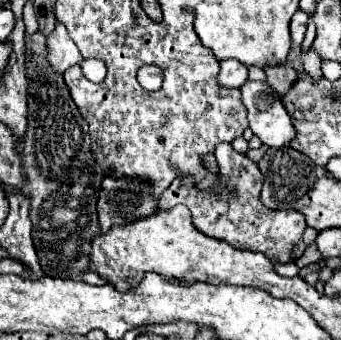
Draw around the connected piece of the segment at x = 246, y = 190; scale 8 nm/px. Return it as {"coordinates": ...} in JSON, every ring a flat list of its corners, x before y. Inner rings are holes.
{"coordinates":[[219,144,215,150,219,158,219,184,225,184,225,190,219,194,205,192,195,186,193,176,181,176,171,182,171,186,161,194,159,206,177,206,185,204,193,214,193,224,207,236,229,242,239,250,263,252,269,260,277,260,281,264,289,262,293,246,301,240,303,230,307,228,305,218,297,210,273,210,265,208,259,200,263,174,257,164,247,156,235,152,231,144]]}

